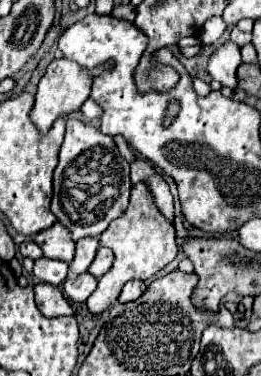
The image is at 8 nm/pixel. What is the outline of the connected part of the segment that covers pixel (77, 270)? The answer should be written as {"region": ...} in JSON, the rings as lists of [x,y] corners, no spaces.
{"region":[[[85,237],[85,239],[77,241],[77,251],[75,251],[75,257],[73,257],[71,265],[69,265],[73,275],[81,275],[81,273],[85,273],[89,269],[89,265],[95,259],[97,247],[99,247],[97,237]]]}

